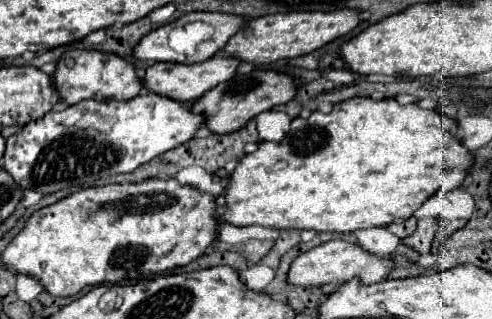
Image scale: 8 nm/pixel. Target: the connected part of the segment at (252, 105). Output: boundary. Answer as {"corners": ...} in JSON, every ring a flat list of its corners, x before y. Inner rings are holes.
{"corners":[[253,70,249,74,239,74,225,84,219,84,217,88,209,90,201,100,197,100,193,104,193,112,205,114,207,122,205,126,211,128,215,134,229,134,235,130,241,130,251,118,255,118,261,112,267,112,275,106,287,104,295,98,297,94,297,84,295,78,283,72,275,72,275,70]]}

